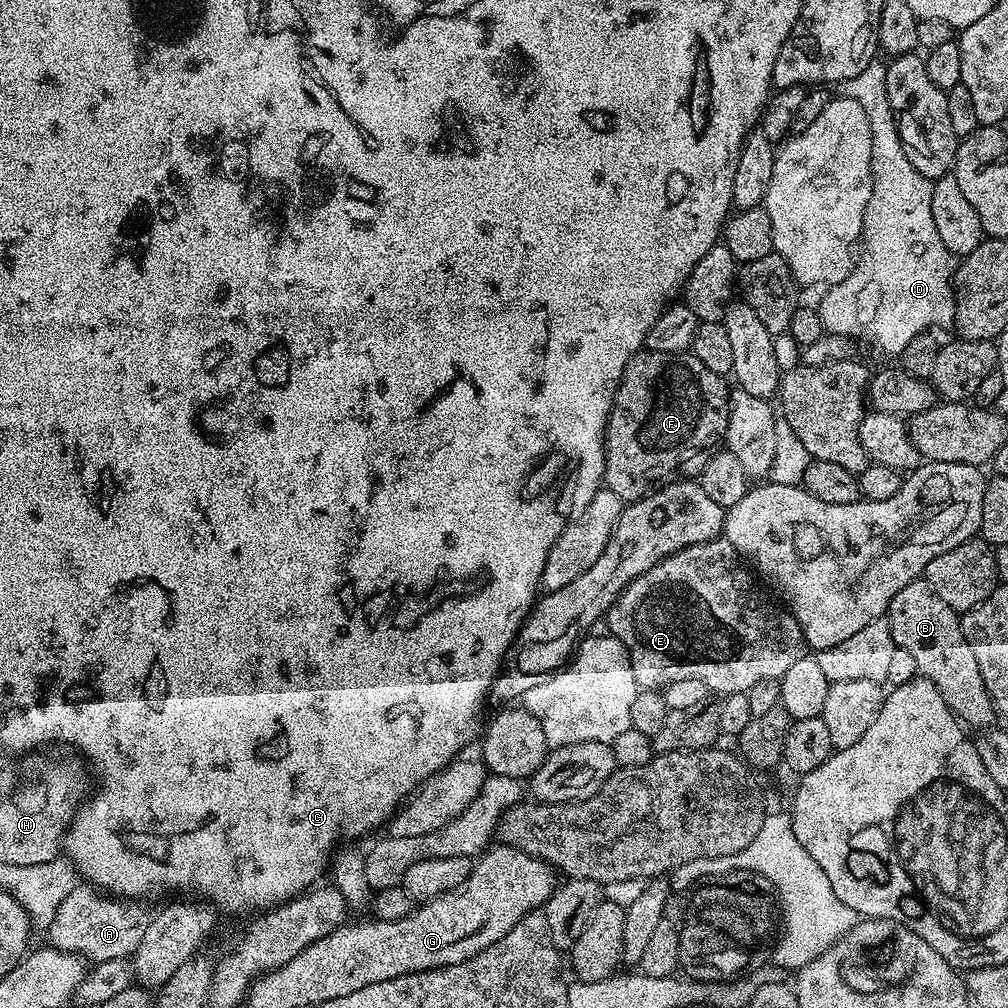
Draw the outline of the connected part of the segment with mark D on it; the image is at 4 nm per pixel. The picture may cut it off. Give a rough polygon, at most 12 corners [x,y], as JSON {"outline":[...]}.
{"outline":[[885,61],[843,81],[870,124],[862,251],[825,333],[899,358],[953,323],[957,261],[904,153]]}

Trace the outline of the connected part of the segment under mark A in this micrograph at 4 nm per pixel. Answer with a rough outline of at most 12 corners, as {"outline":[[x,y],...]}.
{"outline":[[78,886],[46,929],[88,962],[127,961],[150,912]]}

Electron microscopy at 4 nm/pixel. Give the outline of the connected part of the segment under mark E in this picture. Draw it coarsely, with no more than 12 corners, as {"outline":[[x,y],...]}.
{"outline":[[723,538],[634,578],[608,631],[644,690],[779,680],[791,612]]}

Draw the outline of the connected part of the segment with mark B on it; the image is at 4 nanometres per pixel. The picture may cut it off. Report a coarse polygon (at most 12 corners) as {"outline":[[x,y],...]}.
{"outline":[[921,578],[894,594],[897,649],[956,719],[996,711],[958,613]]}

